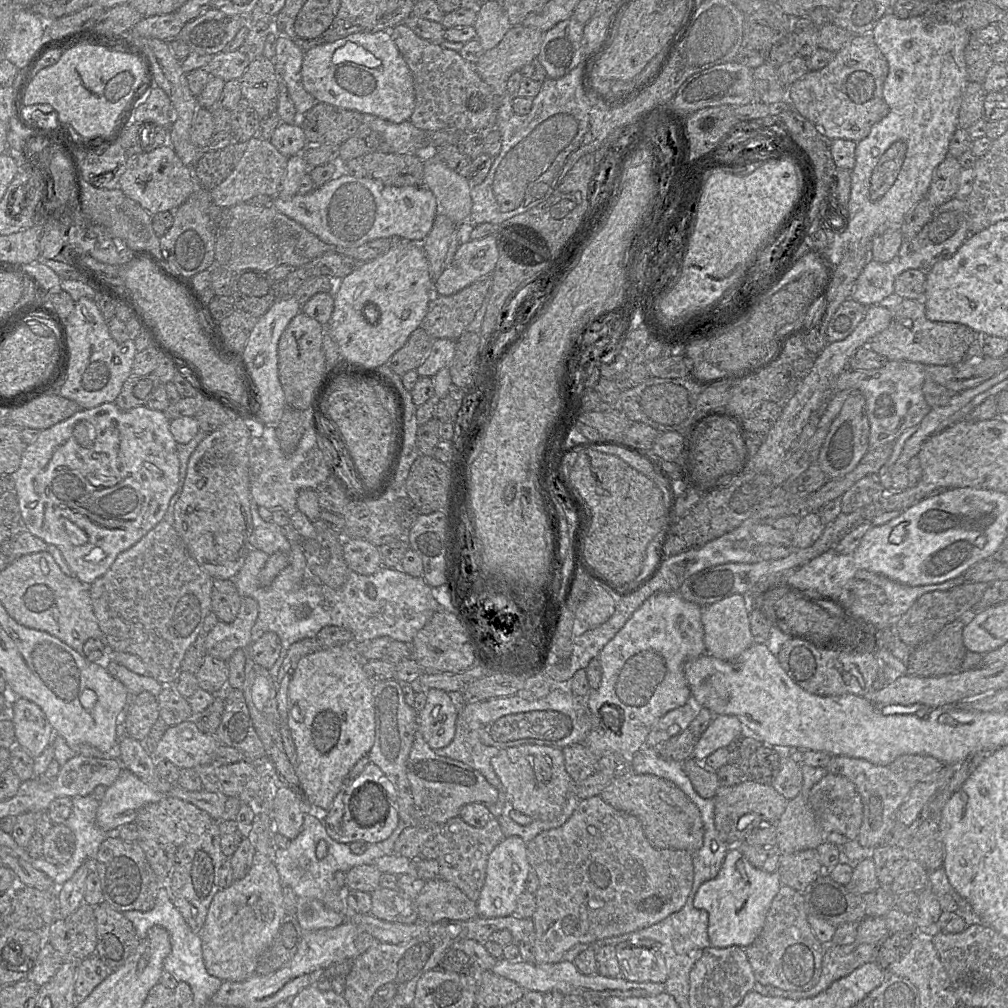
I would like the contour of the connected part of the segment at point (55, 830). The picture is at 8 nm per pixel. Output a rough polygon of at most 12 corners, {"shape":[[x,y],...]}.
{"shape":[[55,824],[43,838],[43,858],[63,865],[75,850],[66,824]]}

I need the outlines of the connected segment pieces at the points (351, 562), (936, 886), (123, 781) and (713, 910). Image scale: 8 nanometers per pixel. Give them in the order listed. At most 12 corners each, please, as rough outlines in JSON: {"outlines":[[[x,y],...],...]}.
{"outlines":[[[344,538],[350,571],[371,575],[382,566],[378,547]],[[943,867],[929,872],[929,886],[942,911],[968,926],[982,923],[952,887]],[[123,767],[99,803],[96,823],[116,833],[165,795]],[[731,846],[697,890],[712,947],[747,948],[782,886]]]}

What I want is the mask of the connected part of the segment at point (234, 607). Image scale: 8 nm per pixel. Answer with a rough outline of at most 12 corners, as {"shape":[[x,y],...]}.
{"shape":[[212,580],[211,611],[236,619],[241,599],[233,580]]}

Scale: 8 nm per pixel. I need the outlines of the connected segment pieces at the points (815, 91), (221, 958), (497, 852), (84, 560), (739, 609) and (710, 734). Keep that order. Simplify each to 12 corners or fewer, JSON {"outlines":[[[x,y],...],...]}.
{"outlines":[[[852,36],[787,89],[830,140],[856,143],[889,113],[888,63]],[[257,811],[249,873],[214,896],[207,972],[255,974],[287,915],[274,820]],[[508,836],[490,853],[477,917],[514,915],[531,871]],[[164,411],[41,430],[13,473],[29,531],[90,586],[179,482]],[[748,596],[701,606],[706,653],[733,660],[754,643]],[[714,715],[692,757],[703,762],[741,735],[733,715]]]}

